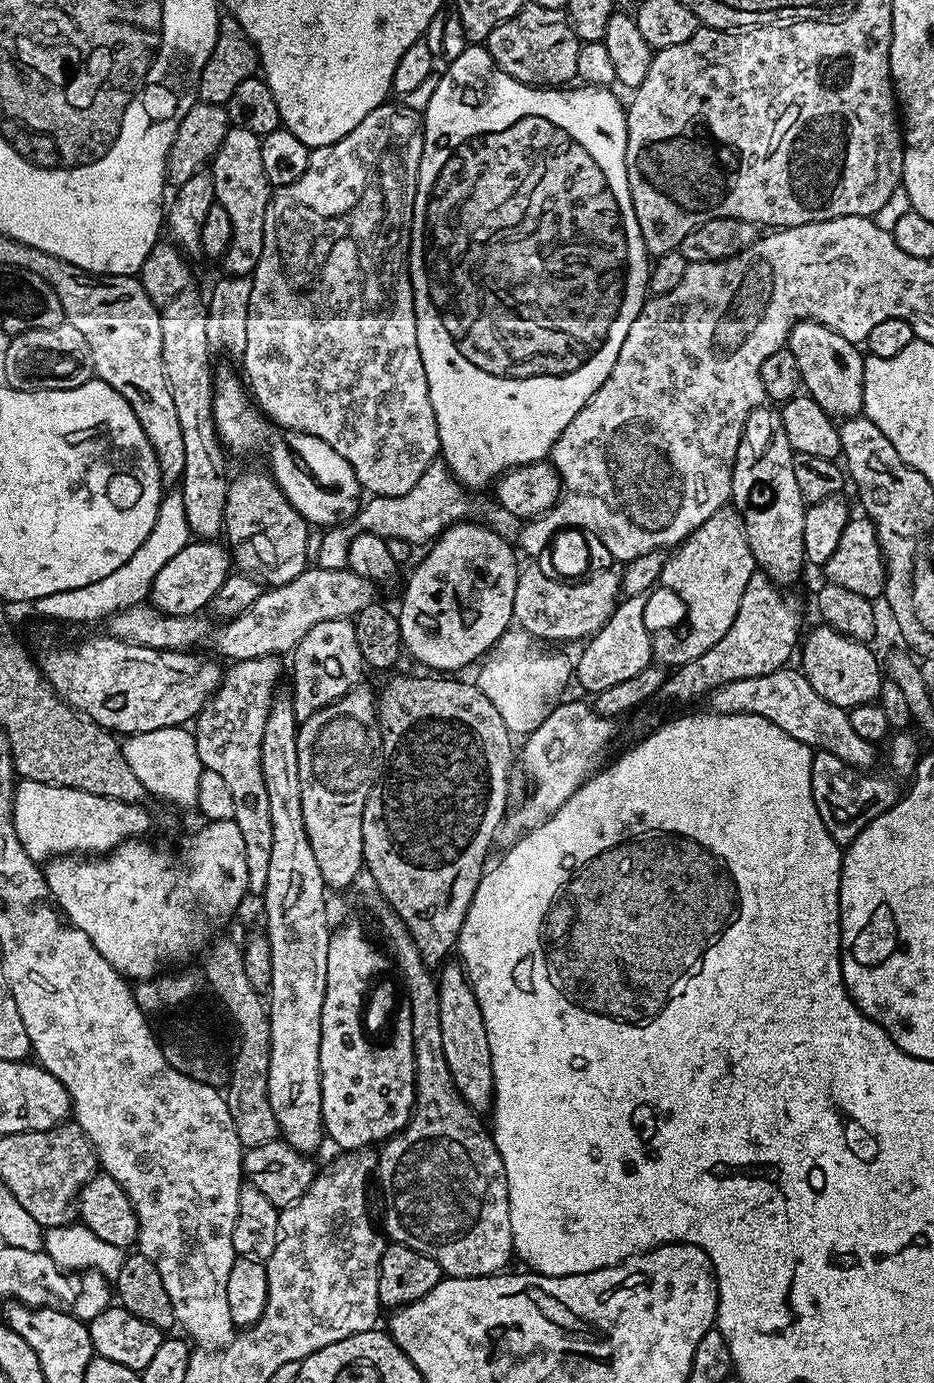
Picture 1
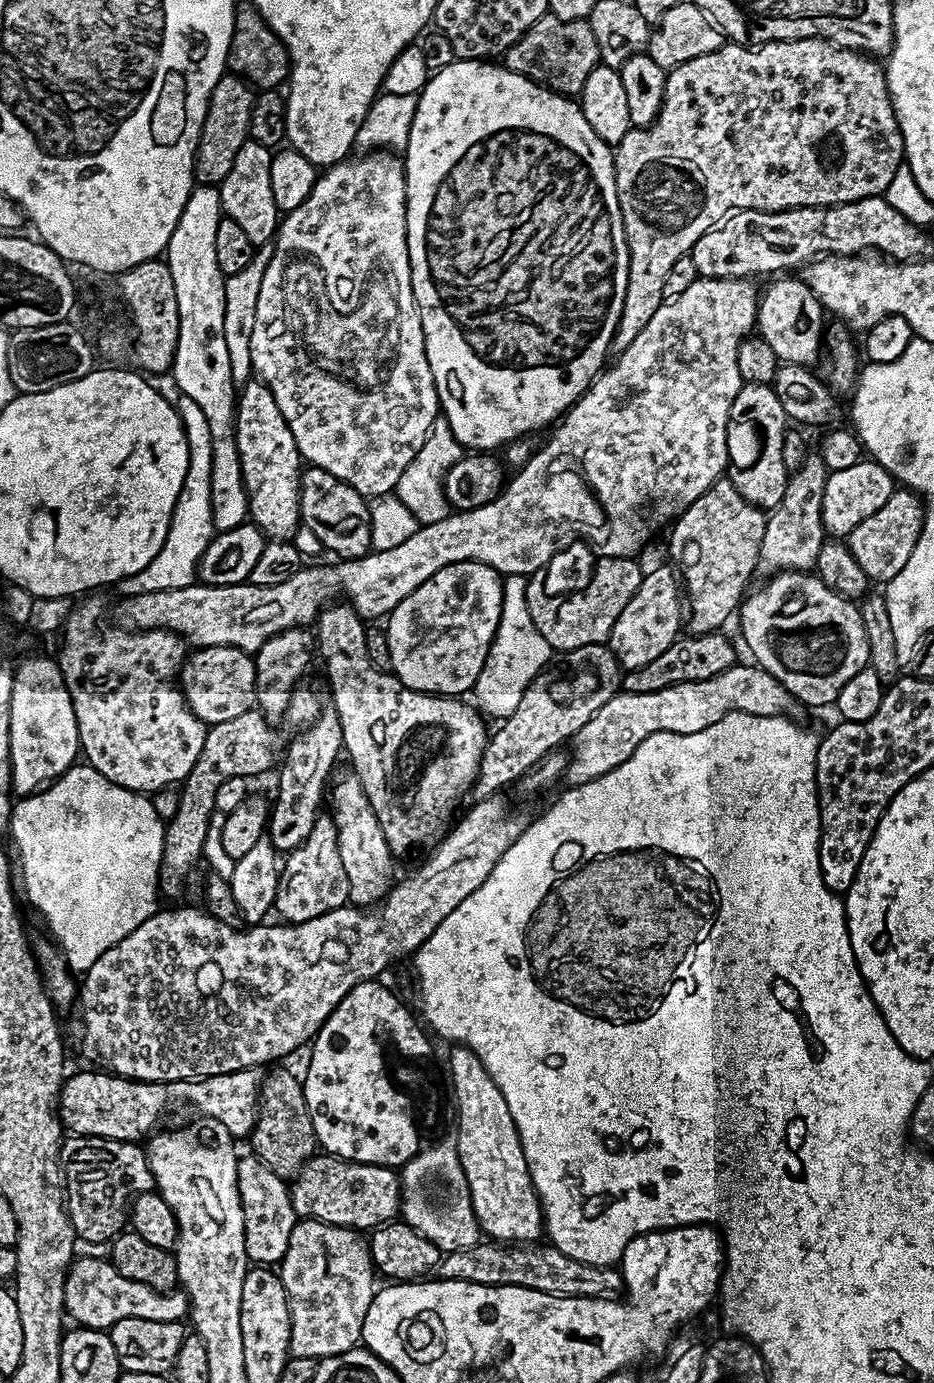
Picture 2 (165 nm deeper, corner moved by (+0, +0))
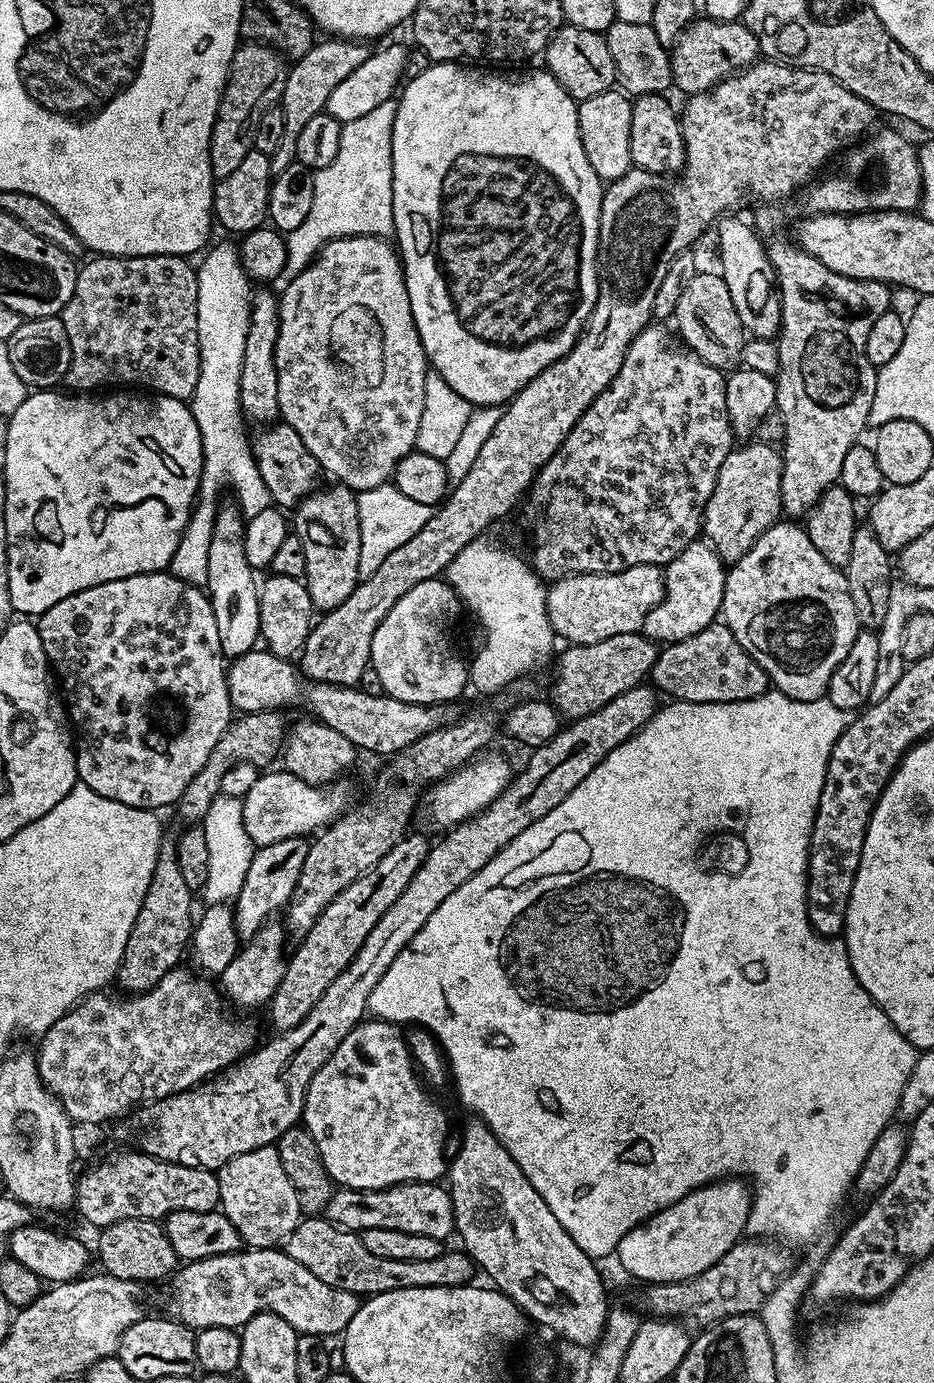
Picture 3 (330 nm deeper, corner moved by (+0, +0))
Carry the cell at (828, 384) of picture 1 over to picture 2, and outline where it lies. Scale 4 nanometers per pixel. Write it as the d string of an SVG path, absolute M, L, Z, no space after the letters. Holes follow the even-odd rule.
M788 278L773 279L776 281L765 292L763 289L759 293L756 305L756 328L759 339L765 340L770 350L774 350L777 361L785 364L815 365L815 360L821 359L824 348L826 331L824 307L803 279L784 279Z

